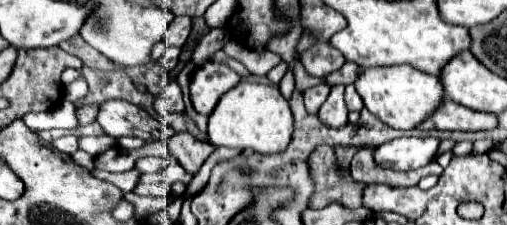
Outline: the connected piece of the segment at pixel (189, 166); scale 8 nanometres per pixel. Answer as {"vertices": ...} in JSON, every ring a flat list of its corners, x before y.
{"vertices":[[176,132,172,138,168,138,168,146,172,156,176,156,180,166,190,174,196,174,212,154,212,144,200,142,188,132]]}

